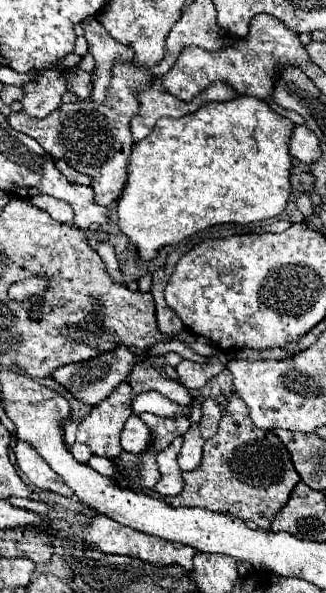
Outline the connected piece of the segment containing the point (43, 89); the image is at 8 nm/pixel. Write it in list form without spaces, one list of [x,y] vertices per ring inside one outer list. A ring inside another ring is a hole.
[[[47,69],[37,79],[31,79],[23,85],[23,97],[19,99],[19,103],[23,105],[23,111],[27,115],[43,119],[61,105],[65,87],[65,77],[55,69]]]

